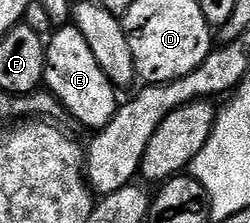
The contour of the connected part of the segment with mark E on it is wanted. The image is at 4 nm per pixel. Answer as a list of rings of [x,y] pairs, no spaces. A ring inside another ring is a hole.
[[[75,24],[61,26],[47,39],[46,68],[44,69],[44,86],[48,93],[56,97],[56,101],[64,107],[65,115],[69,119],[81,122],[91,132],[99,132],[114,120],[118,109],[116,102],[117,87],[102,72],[98,60],[94,60],[94,52],[90,52],[90,44],[78,32]]]

